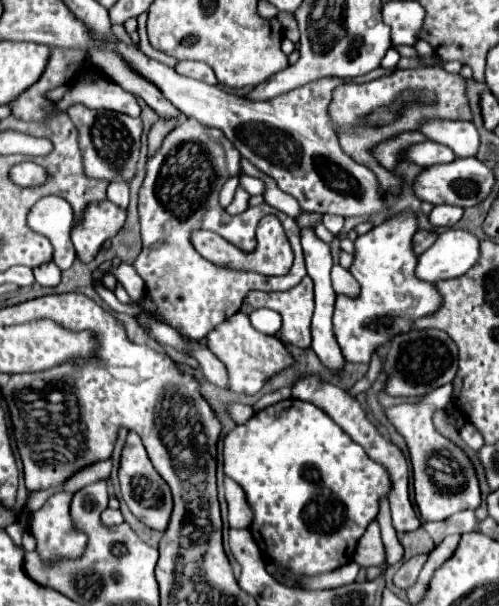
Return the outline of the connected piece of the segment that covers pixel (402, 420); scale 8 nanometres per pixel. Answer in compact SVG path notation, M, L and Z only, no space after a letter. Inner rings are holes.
M451 383L436 388L430 392L424 400L416 404L400 404L394 408L388 408L388 418L396 426L396 430L406 438L410 448L410 460L414 470L414 492L416 492L416 504L424 521L442 521L448 516L460 512L460 510L476 510L480 506L480 484L476 476L476 468L468 454L452 444L448 438L444 438L432 424L432 412L441 409L443 404L452 408Z

